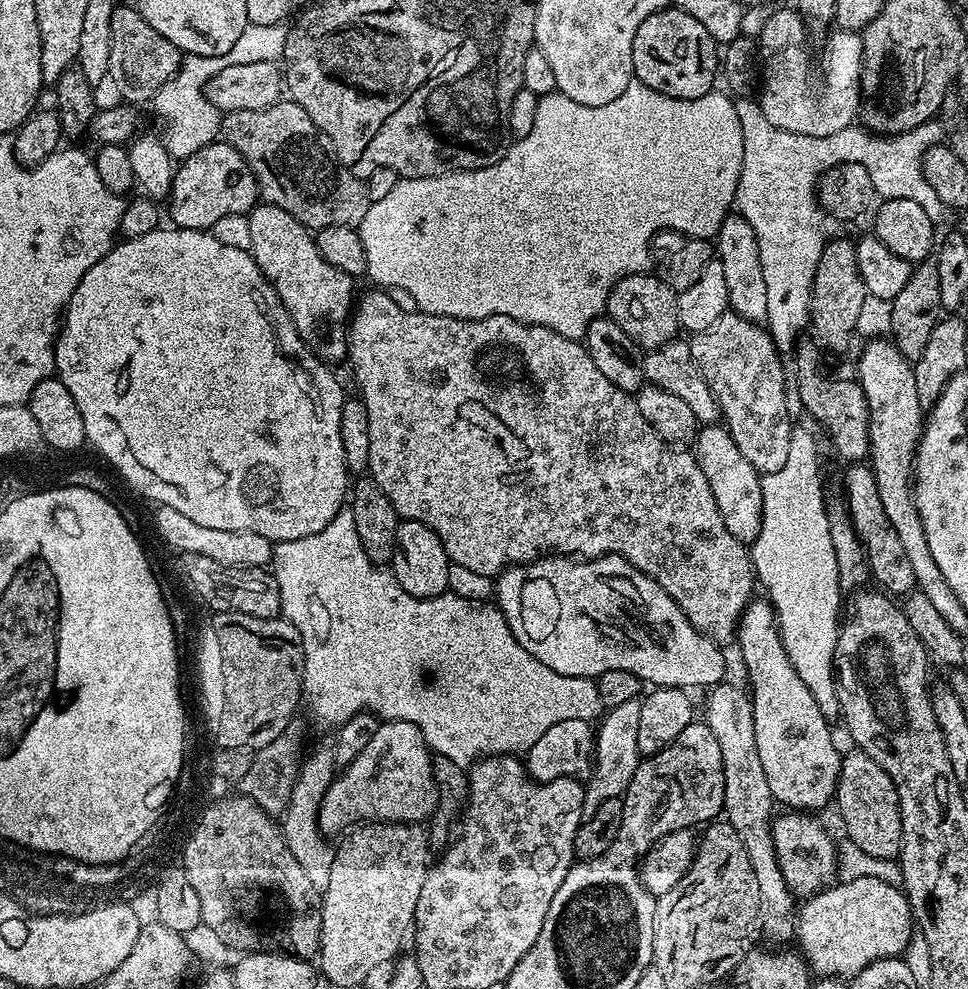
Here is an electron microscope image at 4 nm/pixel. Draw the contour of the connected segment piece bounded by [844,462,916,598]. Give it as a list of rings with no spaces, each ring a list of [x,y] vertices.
[[[856,462],[851,465],[852,468],[844,476],[844,492],[848,495],[846,507],[848,517],[852,519],[854,530],[860,536],[860,545],[864,547],[864,555],[868,557],[868,571],[873,581],[877,580],[879,587],[885,593],[891,594],[896,598],[903,598],[909,592],[916,588],[916,579],[914,570],[910,566],[910,558],[906,558],[902,541],[899,540],[898,534],[894,534],[894,526],[890,526],[890,518],[886,518],[886,509],[882,507],[882,497],[878,495],[878,482],[874,482],[874,474],[871,467],[864,462]]]

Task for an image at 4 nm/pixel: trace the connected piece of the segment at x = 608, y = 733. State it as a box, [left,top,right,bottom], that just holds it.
[584,700,641,816]

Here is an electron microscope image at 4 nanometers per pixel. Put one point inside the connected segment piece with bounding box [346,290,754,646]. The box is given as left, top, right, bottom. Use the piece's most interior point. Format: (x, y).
(503, 437)

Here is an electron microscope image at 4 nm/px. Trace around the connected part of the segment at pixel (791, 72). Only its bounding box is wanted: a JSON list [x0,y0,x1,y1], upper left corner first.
[758,8,863,138]

